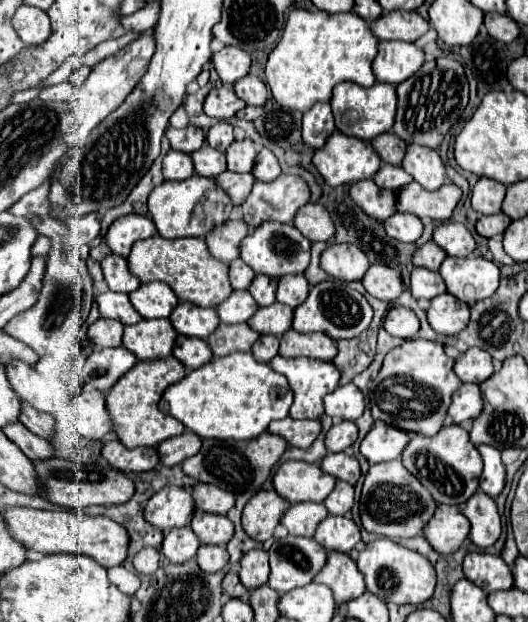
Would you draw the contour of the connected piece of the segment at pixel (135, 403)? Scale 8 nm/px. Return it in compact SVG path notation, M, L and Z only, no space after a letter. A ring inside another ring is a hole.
M166 357L166 359L156 359L156 361L138 361L134 365L134 369L130 369L130 373L122 375L114 383L114 387L106 395L106 409L110 413L114 433L118 435L118 441L124 447L128 447L128 449L156 447L164 439L176 437L184 431L184 425L180 421L164 415L158 409L158 401L160 401L164 389L172 381L182 379L184 375L186 375L184 365L174 357Z

